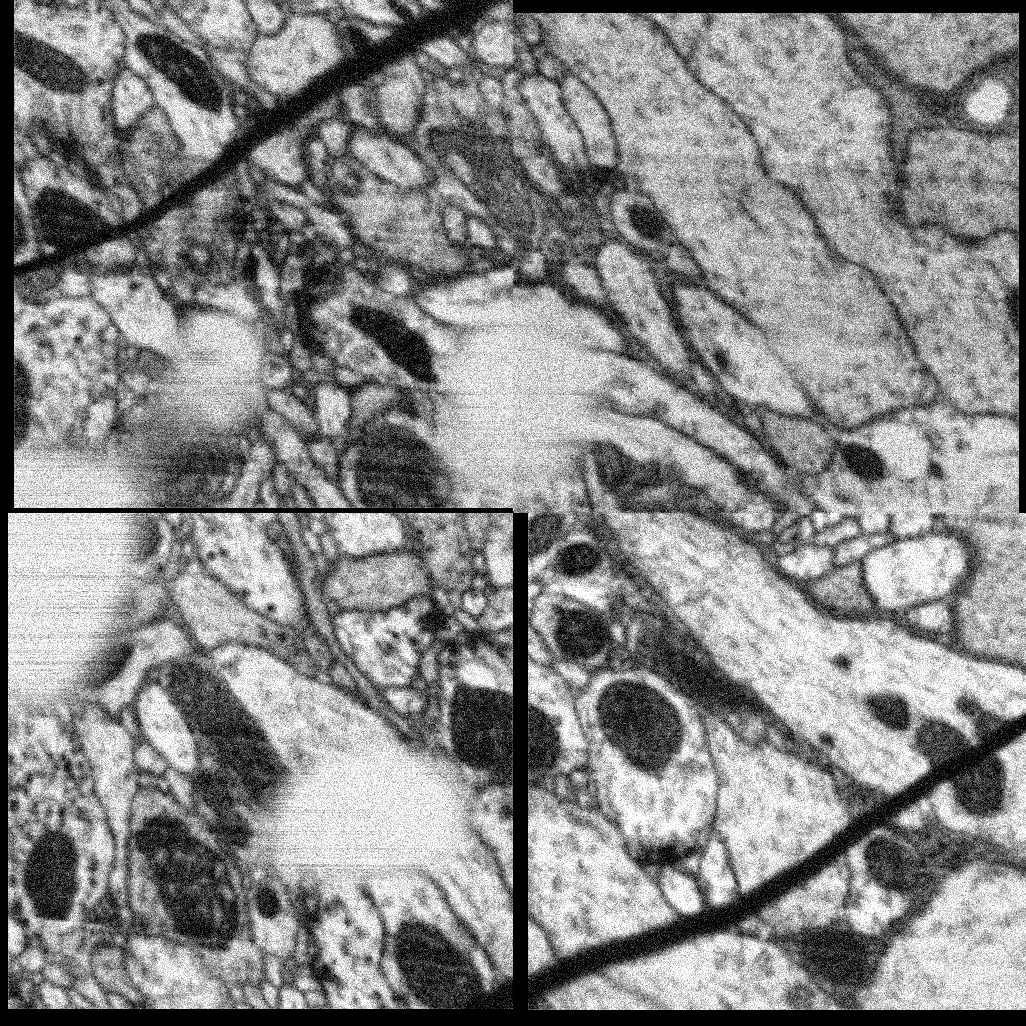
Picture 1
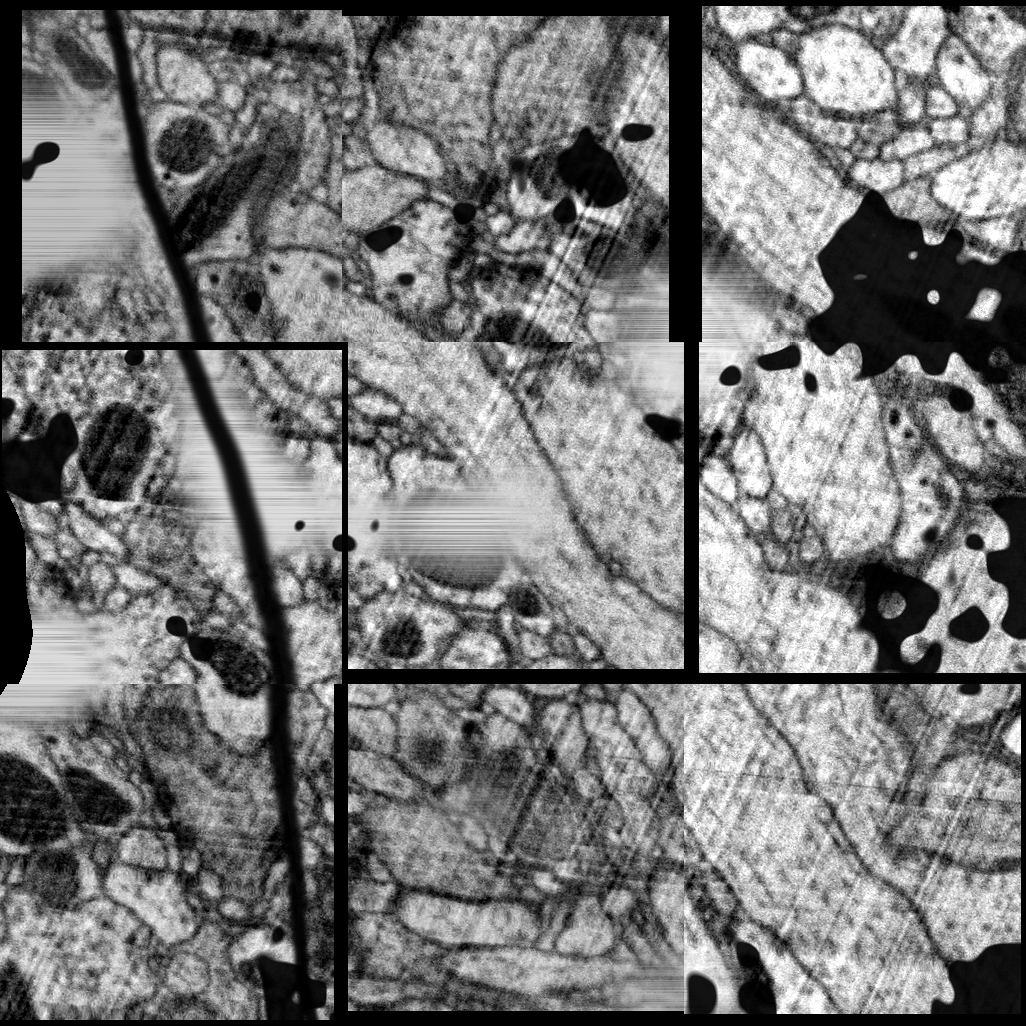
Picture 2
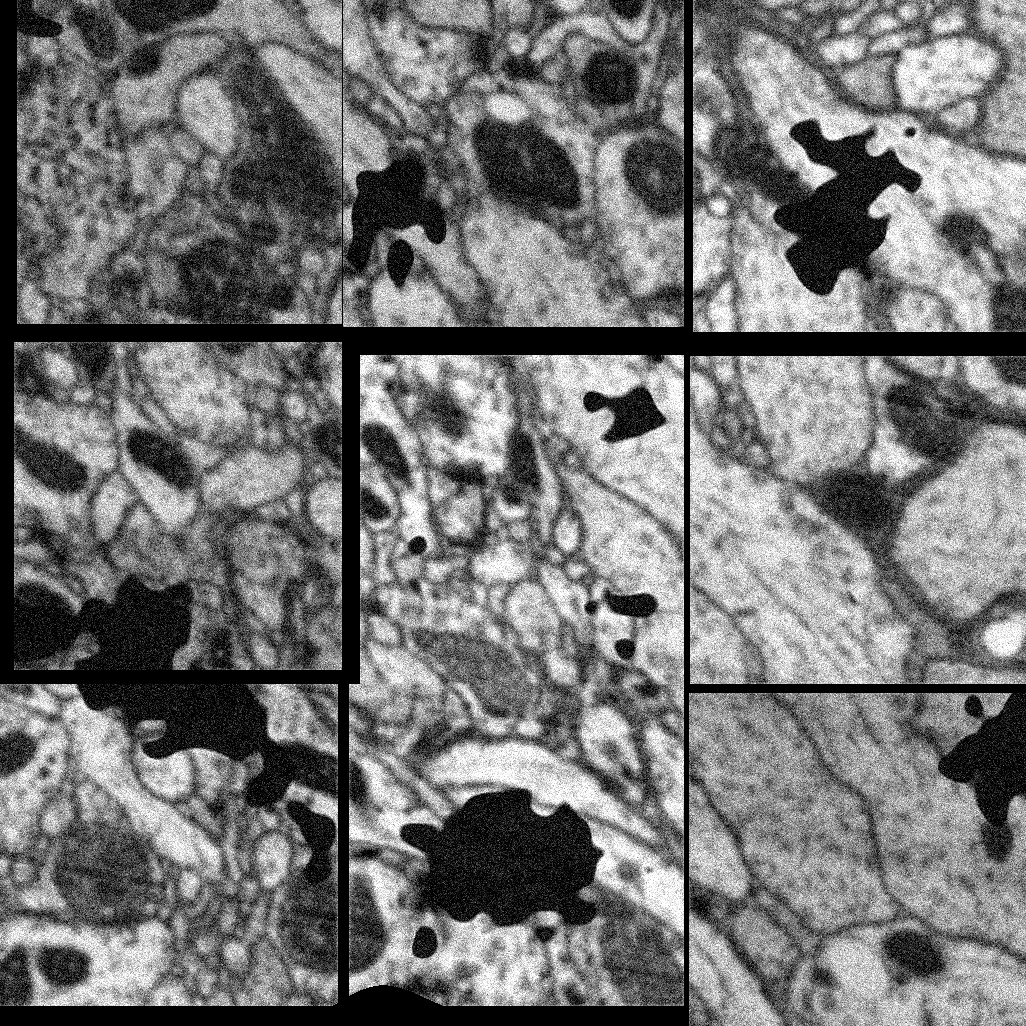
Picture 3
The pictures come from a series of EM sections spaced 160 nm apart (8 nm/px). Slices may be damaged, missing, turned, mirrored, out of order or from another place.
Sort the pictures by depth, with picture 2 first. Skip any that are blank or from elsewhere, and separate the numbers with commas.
2, 1, 3

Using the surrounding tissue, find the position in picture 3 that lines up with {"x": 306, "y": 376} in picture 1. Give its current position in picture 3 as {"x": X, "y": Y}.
{"x": 250, "y": 817}

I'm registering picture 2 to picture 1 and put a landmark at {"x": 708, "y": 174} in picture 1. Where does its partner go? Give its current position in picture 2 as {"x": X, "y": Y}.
{"x": 748, "y": 789}

